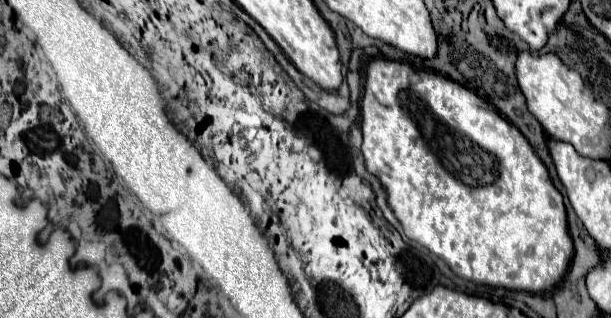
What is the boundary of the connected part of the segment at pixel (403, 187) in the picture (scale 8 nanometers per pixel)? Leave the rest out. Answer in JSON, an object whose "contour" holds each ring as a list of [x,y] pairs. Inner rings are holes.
{"contour":[[[373,59],[367,69],[365,69],[365,87],[363,87],[363,99],[361,99],[361,133],[363,133],[363,157],[365,157],[365,167],[369,173],[373,173],[381,185],[387,191],[387,201],[389,207],[393,209],[395,217],[403,225],[405,235],[427,247],[431,253],[435,253],[439,259],[443,259],[451,271],[467,281],[479,283],[479,285],[489,285],[489,287],[509,287],[513,291],[529,291],[529,293],[543,293],[551,291],[551,287],[557,287],[559,281],[563,279],[569,259],[573,255],[573,243],[567,231],[567,213],[563,205],[561,193],[553,187],[553,181],[541,163],[541,159],[535,155],[531,149],[529,141],[521,135],[521,131],[511,125],[499,111],[483,101],[479,95],[471,93],[469,89],[461,87],[459,83],[439,77],[437,73],[427,73],[423,69],[415,69],[409,63],[401,61],[389,61],[389,59]],[[481,143],[489,143],[489,151],[483,149]]]}

